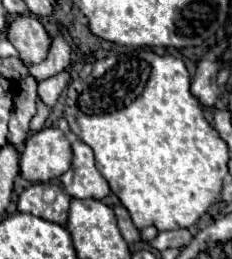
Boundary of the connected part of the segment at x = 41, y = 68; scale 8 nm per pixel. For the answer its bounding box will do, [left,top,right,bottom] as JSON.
[29,34,71,80]

